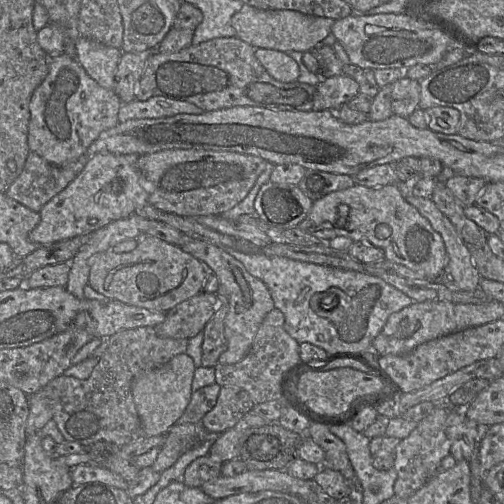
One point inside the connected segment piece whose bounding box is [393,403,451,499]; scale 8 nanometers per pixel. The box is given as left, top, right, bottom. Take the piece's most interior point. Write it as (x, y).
(416, 457)

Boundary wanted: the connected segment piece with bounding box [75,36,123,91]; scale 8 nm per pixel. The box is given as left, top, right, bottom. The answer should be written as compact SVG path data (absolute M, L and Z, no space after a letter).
M80 36L75 42L75 52L87 74L103 88L114 91L121 49Z

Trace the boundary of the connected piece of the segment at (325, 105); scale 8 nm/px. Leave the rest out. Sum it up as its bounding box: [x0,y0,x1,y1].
[312,74,359,112]

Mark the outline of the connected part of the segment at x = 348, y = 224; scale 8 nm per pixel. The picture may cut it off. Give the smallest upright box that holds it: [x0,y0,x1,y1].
[298,182,447,280]

